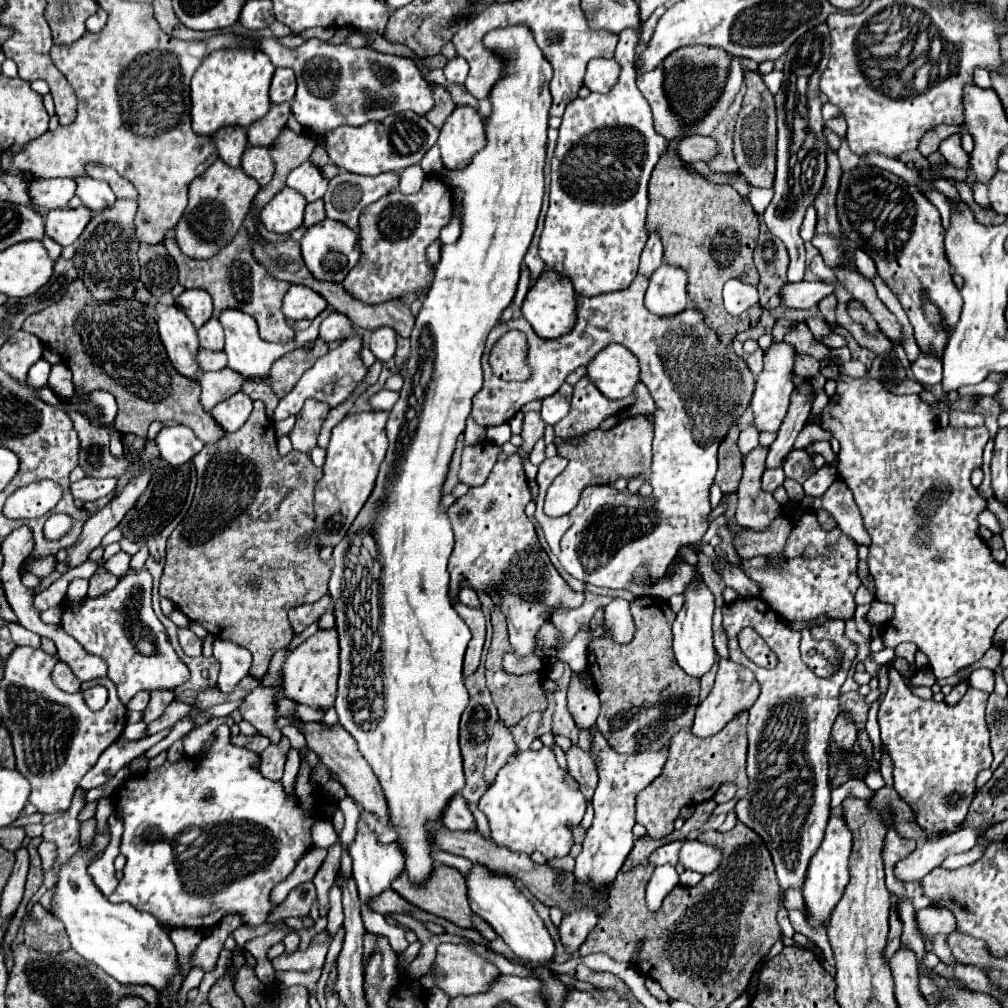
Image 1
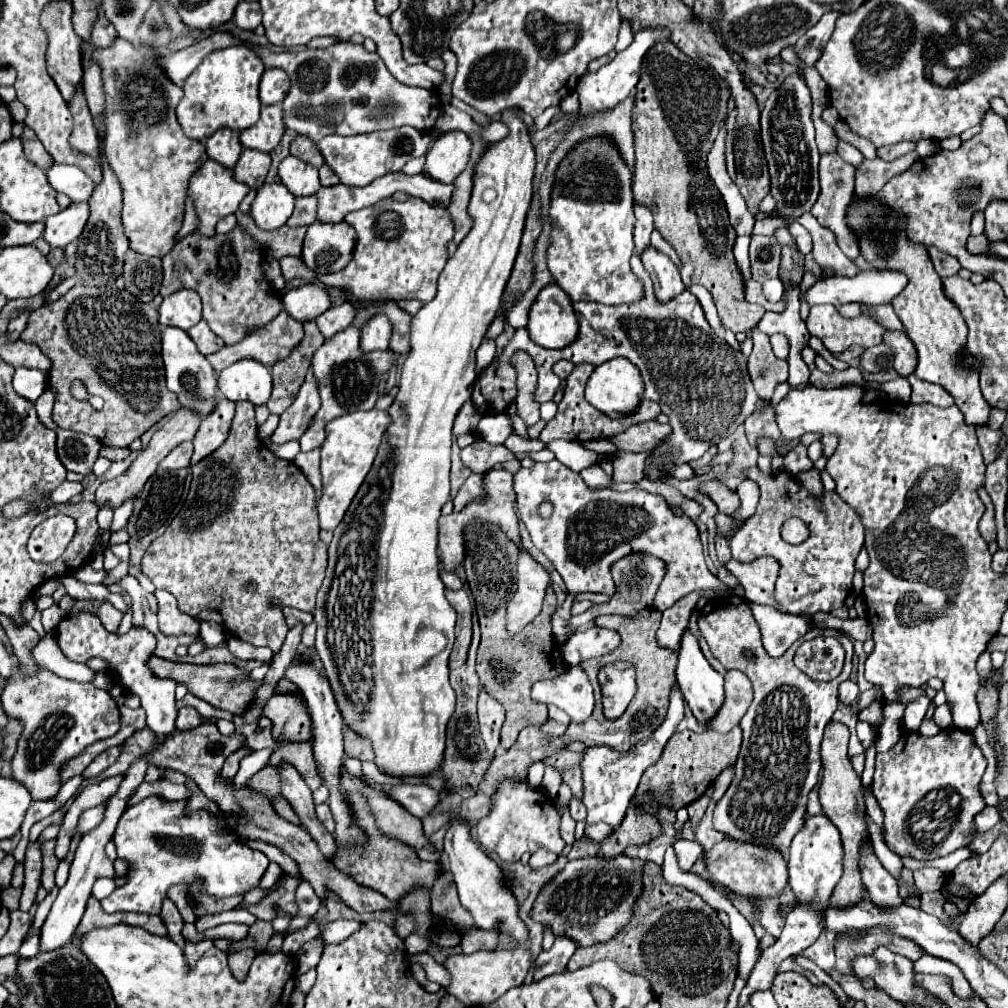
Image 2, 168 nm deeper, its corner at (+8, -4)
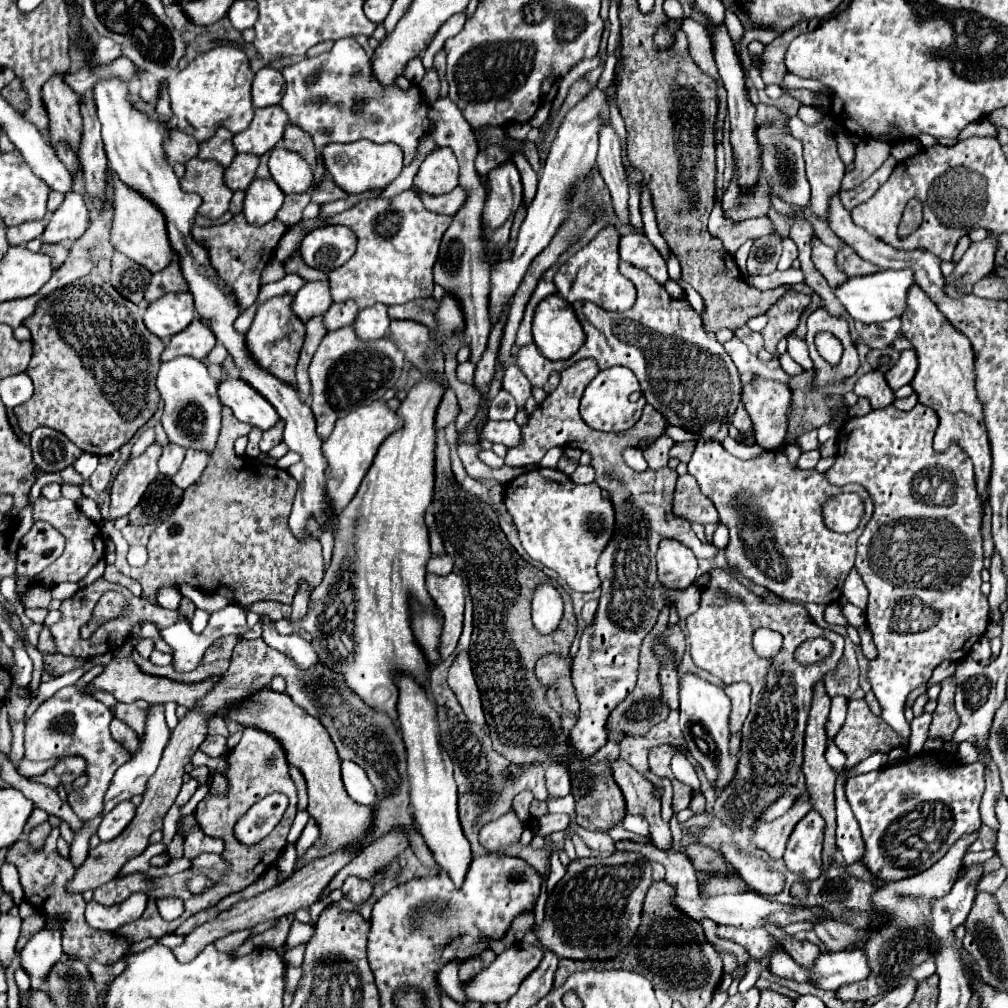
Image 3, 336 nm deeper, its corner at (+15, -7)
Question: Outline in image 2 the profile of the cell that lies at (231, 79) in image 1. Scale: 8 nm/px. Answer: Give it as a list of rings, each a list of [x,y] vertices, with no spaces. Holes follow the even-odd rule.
[[[227,47],[209,53],[201,65],[187,77],[183,99],[177,105],[177,119],[189,139],[205,141],[221,127],[243,131],[259,121],[261,101],[257,97],[263,61],[247,47]]]

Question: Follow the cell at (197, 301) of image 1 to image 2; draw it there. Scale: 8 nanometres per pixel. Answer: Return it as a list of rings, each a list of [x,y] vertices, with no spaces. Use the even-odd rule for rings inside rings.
[[[181,289],[177,293],[171,293],[163,299],[159,307],[159,323],[163,327],[175,325],[187,331],[199,321],[201,321],[201,301],[195,291]]]

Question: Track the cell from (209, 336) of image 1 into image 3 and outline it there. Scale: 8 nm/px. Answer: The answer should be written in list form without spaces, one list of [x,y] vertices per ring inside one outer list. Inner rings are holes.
[[[192,320],[192,324],[186,330],[170,338],[168,346],[162,352],[162,360],[170,360],[182,354],[192,356],[196,360],[206,360],[214,344],[216,344],[214,332],[200,320]]]

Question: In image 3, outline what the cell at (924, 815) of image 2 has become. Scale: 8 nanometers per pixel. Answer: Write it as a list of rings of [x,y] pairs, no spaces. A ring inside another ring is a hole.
[[[916,754],[908,760],[850,778],[846,784],[846,798],[854,810],[856,820],[860,822],[860,830],[866,842],[866,854],[862,862],[878,878],[890,882],[928,870],[936,860],[940,860],[940,856],[944,856],[944,852],[948,852],[956,840],[960,840],[964,834],[974,834],[980,830],[982,822],[978,804],[984,794],[984,786],[984,766],[980,762],[958,764],[956,760],[946,760],[942,754],[936,758],[936,764],[924,766],[922,754]]]

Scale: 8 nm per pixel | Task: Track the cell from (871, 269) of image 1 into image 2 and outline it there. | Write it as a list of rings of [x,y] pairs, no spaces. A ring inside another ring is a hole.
[[[825,153],[825,155],[821,155],[821,161],[819,161],[819,181],[821,181],[821,193],[819,193],[819,199],[815,201],[815,205],[811,207],[811,215],[819,221],[819,225],[823,225],[825,229],[829,229],[835,235],[839,249],[849,259],[855,259],[859,255],[859,239],[855,237],[855,233],[851,233],[851,229],[847,229],[847,223],[845,223],[847,205],[851,203],[851,197],[853,197],[855,167],[845,163],[837,153]]]

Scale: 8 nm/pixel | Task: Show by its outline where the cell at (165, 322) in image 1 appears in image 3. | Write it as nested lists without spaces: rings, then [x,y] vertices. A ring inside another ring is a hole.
[[[178,356],[174,360],[162,362],[158,370],[156,386],[164,400],[162,426],[170,442],[180,444],[184,448],[202,448],[212,452],[220,434],[222,404],[216,394],[218,382],[208,374],[206,364],[190,356]]]

